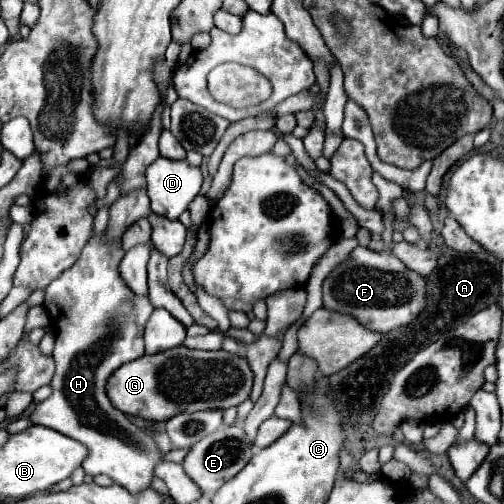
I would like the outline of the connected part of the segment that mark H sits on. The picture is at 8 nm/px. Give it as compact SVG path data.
M95 236L85 244L79 260L47 286L43 306L51 316L51 324L57 328L55 350L53 350L57 370L51 380L53 394L47 400L35 404L35 410L29 414L29 420L33 424L41 424L41 426L59 430L61 434L67 434L73 440L81 440L81 444L85 444L89 450L87 458L81 464L83 470L89 476L107 474L115 484L127 488L129 492L135 494L135 492L141 492L151 486L153 468L161 462L161 456L165 456L165 454L157 448L157 444L153 442L153 436L149 432L139 430L135 424L129 422L129 418L123 412L119 412L111 404L111 400L105 392L105 384L107 384L109 376L119 366L123 366L125 362L137 360L139 356L145 354L143 330L153 312L149 298L135 296L121 280L117 268L119 268L123 254L125 252L121 248L103 244L101 236Z

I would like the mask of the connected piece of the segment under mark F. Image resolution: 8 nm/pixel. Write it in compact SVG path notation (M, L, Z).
M357 246L349 260L345 260L325 278L323 306L355 316L365 328L375 332L389 332L411 324L411 320L423 312L427 306L427 278L411 272L391 252L379 254L375 250Z

